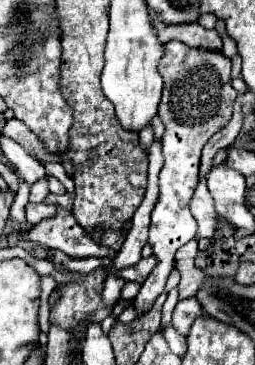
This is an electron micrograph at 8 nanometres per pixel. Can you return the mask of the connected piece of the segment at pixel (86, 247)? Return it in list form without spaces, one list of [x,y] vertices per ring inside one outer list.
[[[58,207],[56,217],[44,219],[40,225],[34,225],[28,229],[18,229],[18,233],[26,241],[40,243],[48,249],[64,251],[66,255],[76,257],[76,259],[102,257],[102,255],[114,257],[116,255],[114,251],[98,245],[92,237],[88,237],[86,231],[76,223],[72,213],[68,213],[62,207]]]

